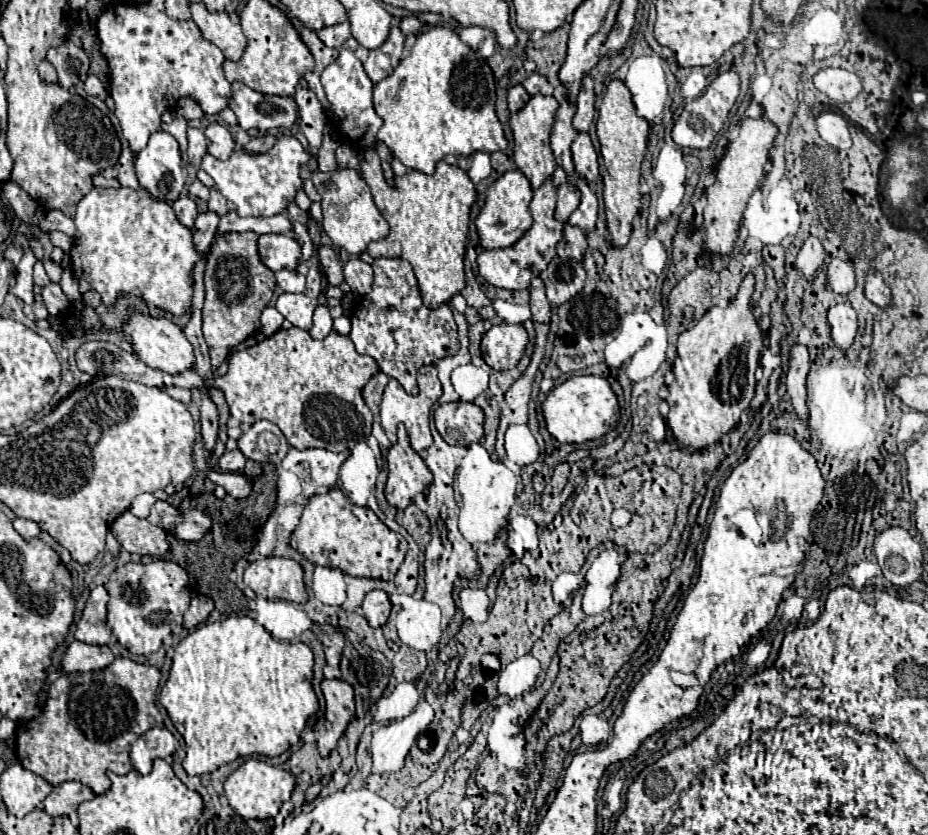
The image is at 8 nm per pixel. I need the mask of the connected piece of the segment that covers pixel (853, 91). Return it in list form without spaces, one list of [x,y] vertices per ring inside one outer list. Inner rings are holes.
[[[824,68],[812,80],[820,92],[836,102],[850,102],[862,88],[858,76],[844,68]]]

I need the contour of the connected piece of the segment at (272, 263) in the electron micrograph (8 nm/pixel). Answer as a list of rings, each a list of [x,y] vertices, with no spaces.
[[[262,234],[258,238],[258,252],[262,264],[272,272],[282,268],[294,270],[300,260],[300,246],[288,234]]]

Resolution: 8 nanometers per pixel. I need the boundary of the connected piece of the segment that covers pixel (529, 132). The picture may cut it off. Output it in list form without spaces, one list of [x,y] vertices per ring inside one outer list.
[[[536,94],[528,100],[528,104],[522,110],[510,114],[510,128],[514,138],[514,162],[518,170],[530,180],[530,186],[534,190],[556,170],[556,160],[550,150],[550,130],[554,124],[556,108],[558,108],[558,102],[554,96]]]

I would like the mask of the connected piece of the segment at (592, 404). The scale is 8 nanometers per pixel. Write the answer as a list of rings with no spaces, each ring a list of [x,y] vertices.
[[[574,376],[556,386],[542,402],[542,414],[548,432],[560,444],[582,444],[604,436],[618,424],[620,408],[616,394],[612,392],[606,378],[600,376]]]

